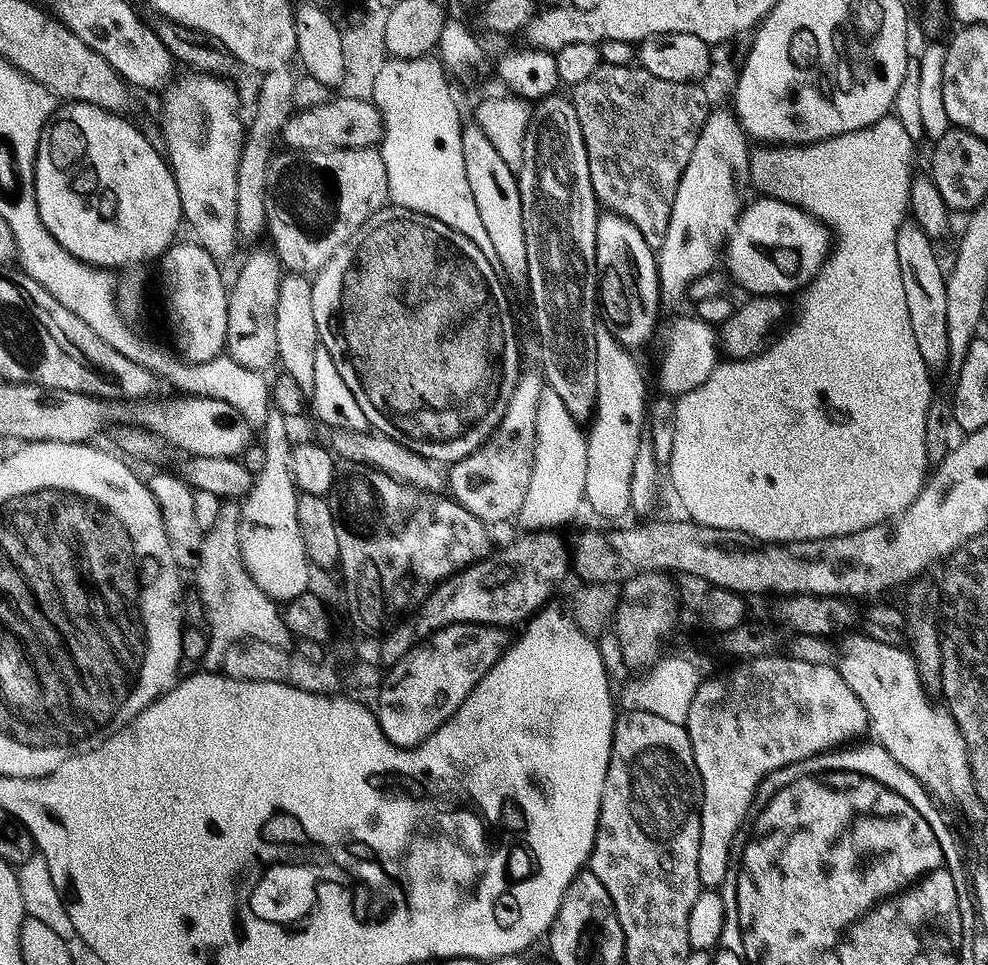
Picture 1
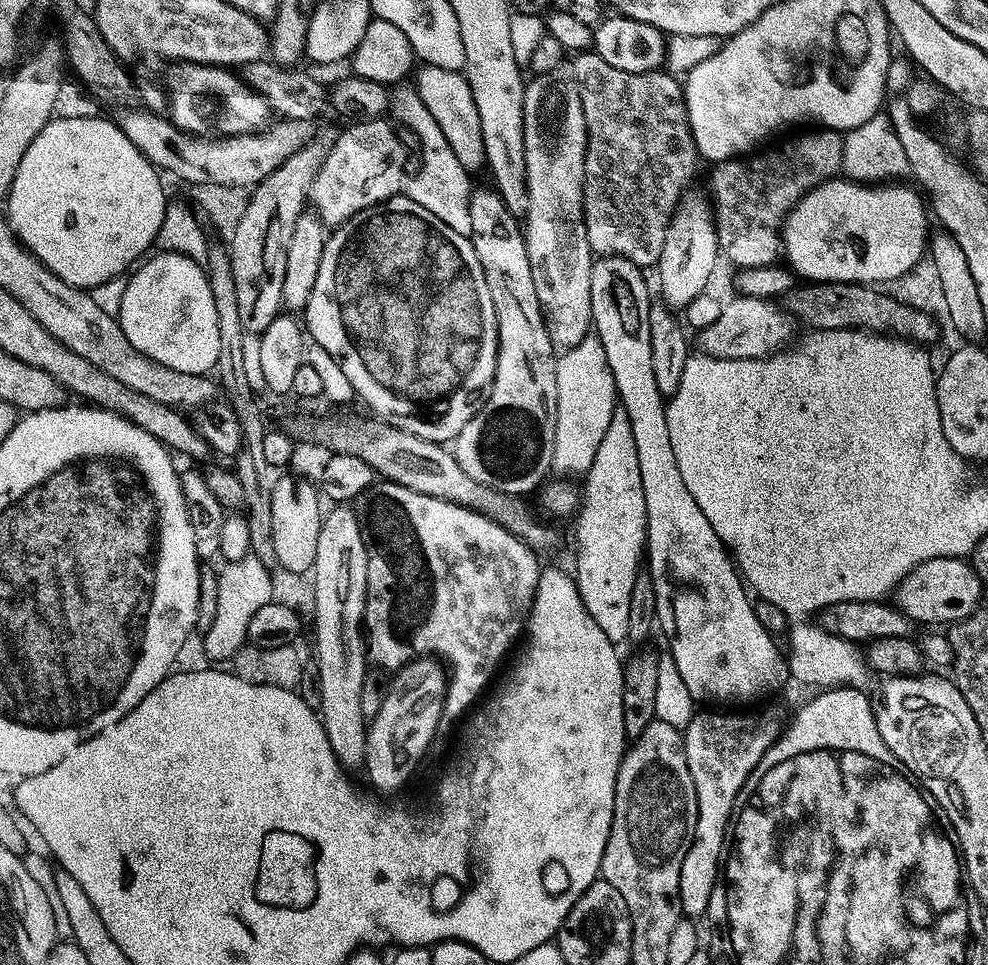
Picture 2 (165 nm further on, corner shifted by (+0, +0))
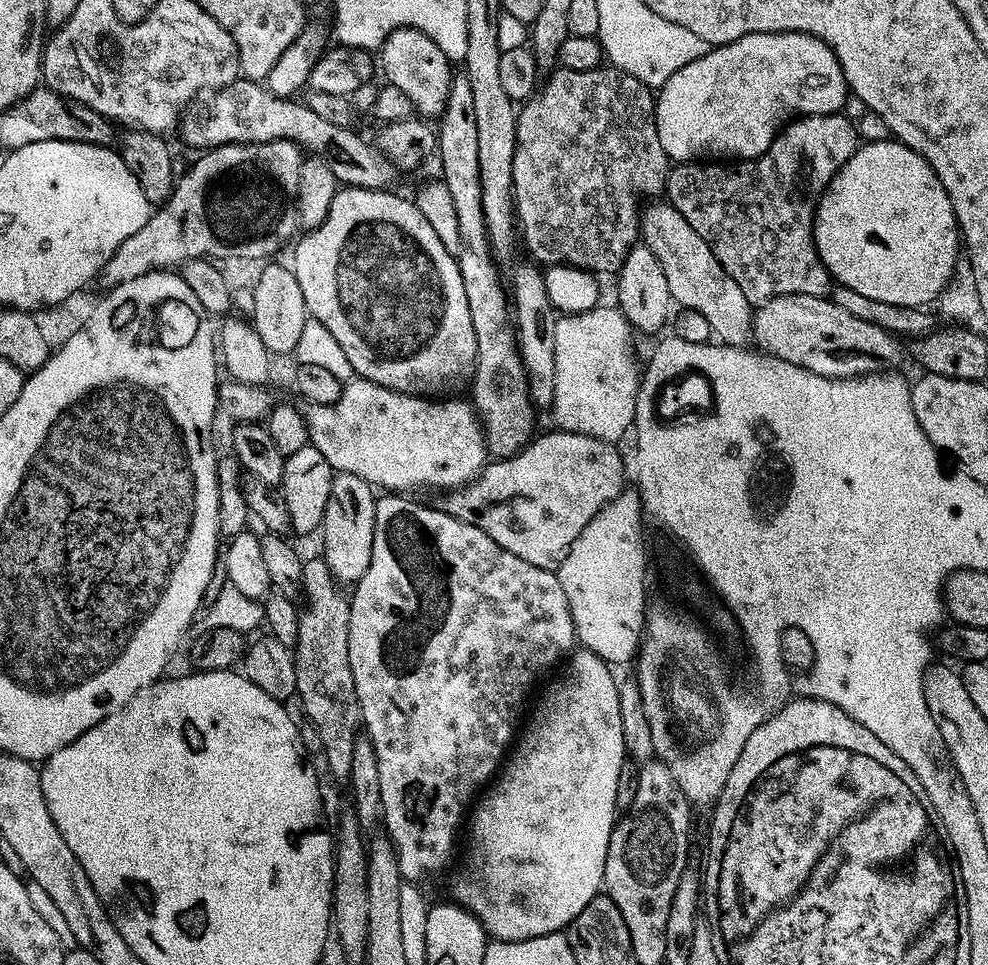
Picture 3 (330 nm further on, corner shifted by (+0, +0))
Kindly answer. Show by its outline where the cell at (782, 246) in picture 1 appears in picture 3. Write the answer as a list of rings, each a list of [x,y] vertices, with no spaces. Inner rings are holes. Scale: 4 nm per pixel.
[[[895,138],[887,140],[874,140],[857,147],[856,153],[838,170],[838,174],[830,182],[830,186],[824,191],[824,197],[816,207],[816,227],[812,233],[816,239],[816,249],[822,258],[822,262],[828,268],[828,274],[838,284],[850,286],[850,290],[858,290],[858,294],[866,294],[866,298],[875,298],[877,302],[891,302],[894,306],[910,306],[911,308],[923,308],[939,301],[940,292],[952,279],[953,272],[957,268],[957,261],[962,256],[962,237],[960,229],[956,226],[954,206],[934,170],[918,153],[910,150],[906,145]]]

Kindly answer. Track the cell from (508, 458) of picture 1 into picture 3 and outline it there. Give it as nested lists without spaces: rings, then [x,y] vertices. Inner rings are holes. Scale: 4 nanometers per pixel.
[[[456,74],[451,77],[446,106],[438,117],[438,123],[438,159],[444,171],[442,182],[446,190],[450,190],[454,210],[458,214],[460,273],[462,286],[466,286],[466,302],[470,302],[470,322],[474,324],[476,335],[476,366],[470,400],[484,429],[487,455],[496,460],[509,460],[533,439],[538,412],[528,392],[528,379],[520,361],[516,333],[510,321],[510,302],[505,289],[504,292],[500,289],[497,265],[488,247],[488,231],[482,210],[482,178],[478,174],[478,122],[474,115],[474,90],[470,90],[467,76]]]

